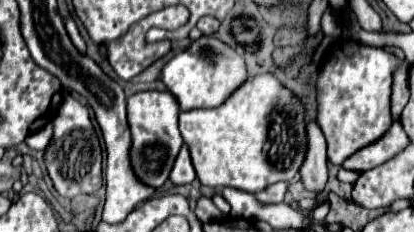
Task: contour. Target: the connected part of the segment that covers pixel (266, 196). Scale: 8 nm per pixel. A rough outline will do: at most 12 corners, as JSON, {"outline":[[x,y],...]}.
{"outline":[[275,183],[255,197],[261,205],[281,203],[287,183]]}

